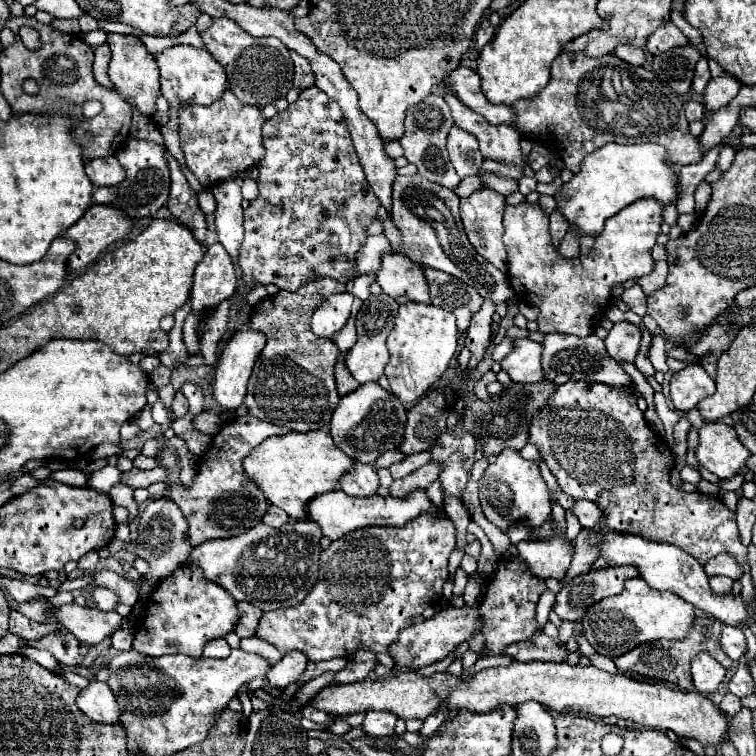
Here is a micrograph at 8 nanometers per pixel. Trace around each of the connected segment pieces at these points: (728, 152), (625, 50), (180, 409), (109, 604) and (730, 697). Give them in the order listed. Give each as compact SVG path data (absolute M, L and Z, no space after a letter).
M724 148L724 150L720 152L720 158L718 158L718 168L726 172L726 170L732 166L734 156L736 156L736 150L734 150L734 148Z
M620 44L620 46L614 50L614 54L616 54L620 60L624 60L624 62L628 62L628 64L632 64L632 66L644 66L644 50L640 50L640 48L632 46L632 44Z
M176 392L174 402L172 402L172 412L174 412L176 418L180 418L180 416L184 416L188 412L188 400L186 400L186 396L182 392Z
M98 586L92 594L92 600L94 600L94 606L100 608L100 610L114 610L118 606L118 594L112 592L110 588L104 588L104 586Z
M726 694L724 698L722 698L722 702L720 702L720 710L724 712L724 714L728 714L728 716L734 716L738 710L740 710L740 698L738 696L734 696L734 694Z

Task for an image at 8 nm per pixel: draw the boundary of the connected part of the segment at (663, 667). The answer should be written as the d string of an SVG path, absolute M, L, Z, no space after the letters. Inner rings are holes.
M700 614L696 618L694 630L690 636L686 636L686 640L654 640L654 642L646 642L636 646L634 650L614 658L614 664L618 666L620 672L632 672L632 674L640 674L640 676L652 676L658 682L666 682L672 684L676 688L680 688L682 692L690 692L692 688L692 678L690 678L690 660L700 654L700 652L708 652L710 656L714 656L724 668L732 666L732 660L728 660L722 652L720 652L720 624L716 618L708 616L708 614ZM704 630L708 630L708 634L704 636Z

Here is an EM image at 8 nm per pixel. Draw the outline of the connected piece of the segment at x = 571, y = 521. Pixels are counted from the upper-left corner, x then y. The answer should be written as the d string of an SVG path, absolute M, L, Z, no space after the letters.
M570 509L565 510L566 522L567 522L567 531L566 536L569 540L575 540L577 535L582 530L578 519L572 514Z

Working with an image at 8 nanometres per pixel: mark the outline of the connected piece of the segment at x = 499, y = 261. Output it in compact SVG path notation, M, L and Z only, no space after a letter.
M488 188L476 190L468 198L460 200L460 216L468 240L478 254L502 272L506 272L506 252L502 244L504 206L504 196Z

